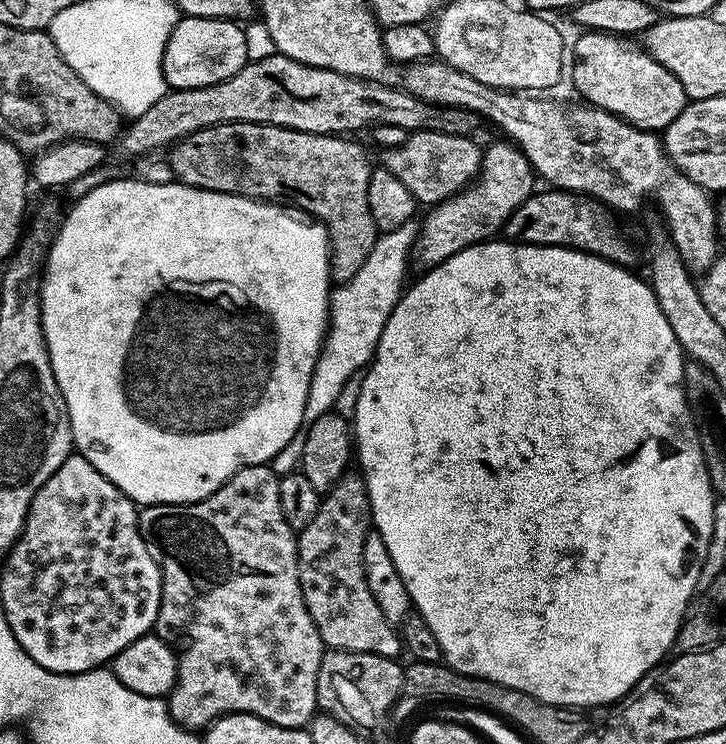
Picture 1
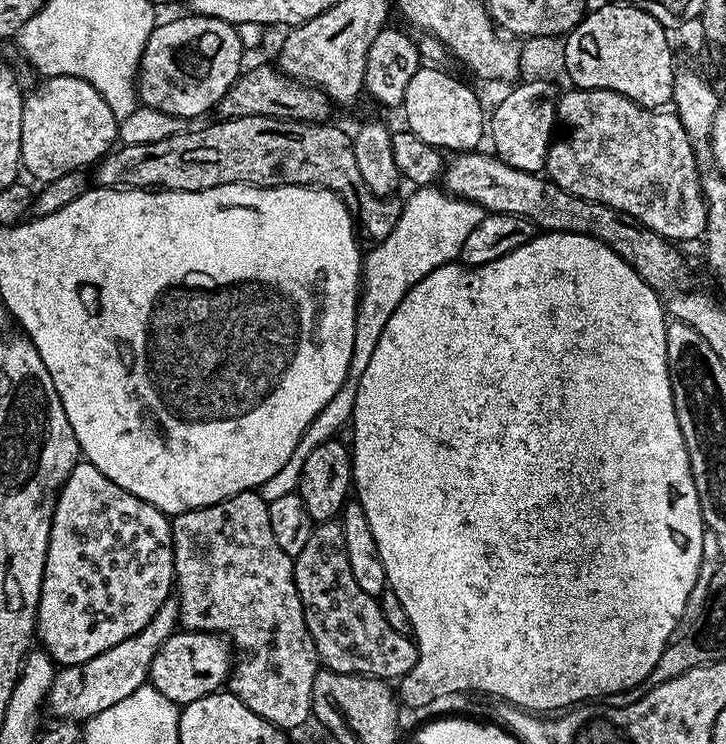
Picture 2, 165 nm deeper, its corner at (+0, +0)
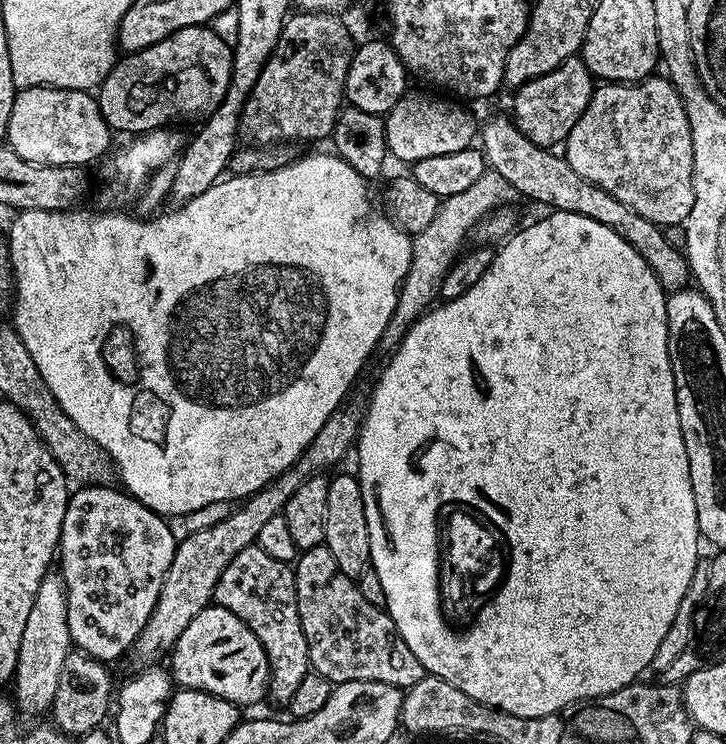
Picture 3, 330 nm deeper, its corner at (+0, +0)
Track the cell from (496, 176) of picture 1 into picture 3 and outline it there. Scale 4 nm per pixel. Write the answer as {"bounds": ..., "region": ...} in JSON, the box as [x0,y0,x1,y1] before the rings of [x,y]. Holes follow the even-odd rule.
{"bounds":[510,59,594,149],"region":[[[583,59],[564,60],[554,70],[541,76],[532,76],[516,92],[512,100],[510,116],[516,128],[538,147],[551,149],[563,145],[568,132],[574,130],[574,122],[586,110],[594,91],[594,77],[584,65]]]}

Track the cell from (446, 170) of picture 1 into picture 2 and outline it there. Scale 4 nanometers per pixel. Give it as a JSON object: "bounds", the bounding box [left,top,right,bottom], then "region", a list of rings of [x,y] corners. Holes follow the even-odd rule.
{"bounds":[443,151,684,294],"region":[[[457,151],[451,157],[453,160],[445,163],[443,191],[449,196],[482,206],[485,213],[505,212],[526,218],[544,232],[573,232],[594,238],[614,250],[618,258],[625,260],[657,293],[664,294],[677,287],[675,284],[684,272],[684,260],[676,249],[679,247],[649,228],[647,223],[635,220],[629,212],[619,212],[605,204],[570,194],[549,180],[547,175],[523,172],[502,162],[499,156],[487,156],[482,151]],[[488,168],[497,168],[497,172],[491,172]]]}

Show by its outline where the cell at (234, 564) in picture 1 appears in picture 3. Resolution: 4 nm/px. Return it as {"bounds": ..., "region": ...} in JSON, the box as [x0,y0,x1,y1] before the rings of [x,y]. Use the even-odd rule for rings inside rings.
{"bounds":[214,546,310,706],"region":[[[255,546],[243,548],[230,566],[222,570],[214,600],[254,630],[268,659],[268,696],[284,706],[291,705],[302,678],[306,678],[310,671],[306,634],[302,634],[302,622],[298,618],[295,571],[278,562],[278,558],[270,558],[266,550]]]}

